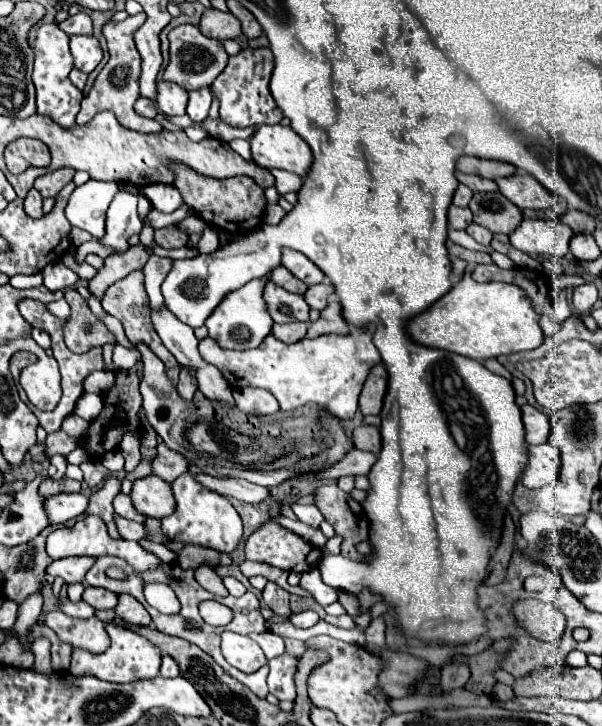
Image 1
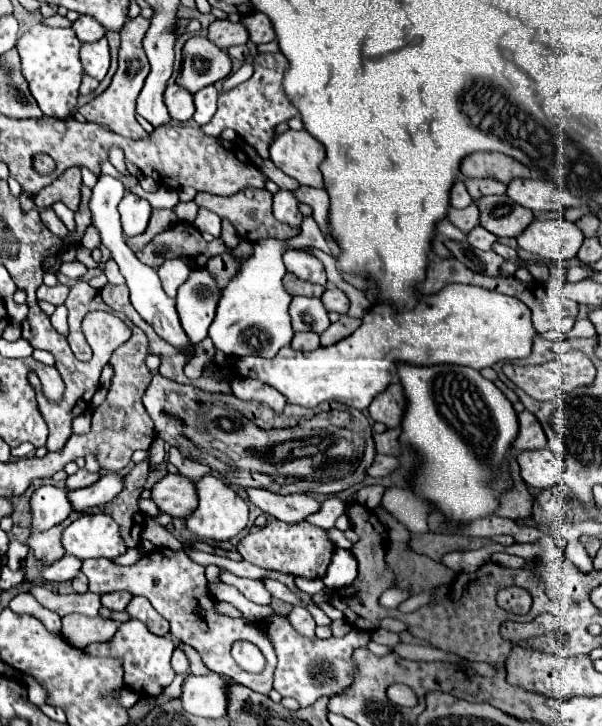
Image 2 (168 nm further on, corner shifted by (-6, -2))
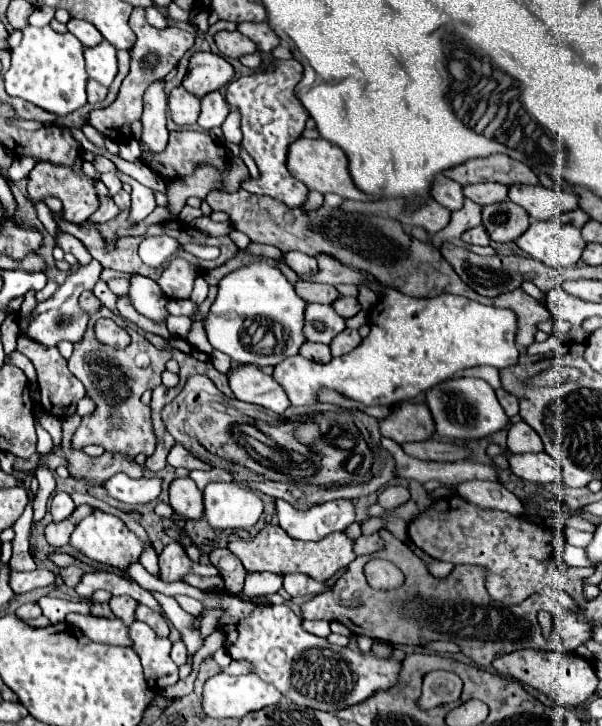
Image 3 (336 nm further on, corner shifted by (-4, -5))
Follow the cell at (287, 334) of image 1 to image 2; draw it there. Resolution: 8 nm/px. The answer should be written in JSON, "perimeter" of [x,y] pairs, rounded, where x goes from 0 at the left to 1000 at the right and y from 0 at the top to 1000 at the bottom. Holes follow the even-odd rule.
{"perimeter":[[[490,459],[487,467],[483,467],[483,478],[487,481],[497,481],[497,483],[520,483],[527,481],[533,472],[530,472],[530,461],[527,459]]]}

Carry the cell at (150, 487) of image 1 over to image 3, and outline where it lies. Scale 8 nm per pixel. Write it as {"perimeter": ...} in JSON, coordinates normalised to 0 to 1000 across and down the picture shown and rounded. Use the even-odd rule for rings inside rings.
{"perimeter":[[[291,658],[281,669],[284,683],[284,700],[291,708],[307,713],[334,713],[337,711],[337,678],[327,672],[327,667],[317,658]]]}

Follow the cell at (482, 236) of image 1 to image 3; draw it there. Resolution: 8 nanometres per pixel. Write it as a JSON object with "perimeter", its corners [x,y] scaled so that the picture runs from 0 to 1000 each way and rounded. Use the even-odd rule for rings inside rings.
{"perimeter":[[[792,311],[792,314],[782,314],[779,320],[766,322],[766,331],[769,333],[779,333],[779,336],[796,336],[796,339],[812,339],[812,322],[802,311]]]}

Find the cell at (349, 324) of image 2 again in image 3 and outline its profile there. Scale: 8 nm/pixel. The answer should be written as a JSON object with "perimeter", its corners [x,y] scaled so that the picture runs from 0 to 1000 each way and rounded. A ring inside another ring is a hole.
{"perimeter":[[[573,452],[573,455],[553,468],[553,474],[550,474],[550,485],[553,485],[553,490],[570,490],[570,488],[590,482],[596,474],[600,474],[600,463],[596,463],[596,457],[593,457],[593,455],[580,455],[580,452]]]}

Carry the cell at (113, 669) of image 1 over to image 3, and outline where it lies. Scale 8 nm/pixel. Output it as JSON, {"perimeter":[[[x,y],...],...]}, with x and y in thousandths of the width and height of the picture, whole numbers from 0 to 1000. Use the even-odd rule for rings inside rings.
{"perimeter":[[[224,854],[221,862],[214,862],[214,876],[221,882],[221,895],[234,906],[248,948],[264,953],[297,937],[297,920],[281,904],[281,879],[264,879],[241,857],[231,854]]]}

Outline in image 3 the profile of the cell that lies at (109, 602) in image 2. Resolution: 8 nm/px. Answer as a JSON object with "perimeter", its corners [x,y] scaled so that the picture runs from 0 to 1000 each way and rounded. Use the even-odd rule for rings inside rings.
{"perimeter":[[[188,821],[184,829],[181,829],[181,835],[184,835],[188,846],[194,851],[201,851],[211,862],[221,860],[221,854],[224,854],[224,837],[228,837],[228,829],[221,824],[214,824],[214,821],[208,821],[208,824],[204,821]]]}

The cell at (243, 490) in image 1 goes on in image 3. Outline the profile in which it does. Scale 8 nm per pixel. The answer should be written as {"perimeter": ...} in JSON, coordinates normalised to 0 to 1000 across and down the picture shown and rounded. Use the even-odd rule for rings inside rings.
{"perimeter":[[[460,689],[463,725],[493,744],[537,744],[550,733],[570,733],[590,719],[586,689],[553,689],[520,697],[507,705],[490,702],[480,691]]]}

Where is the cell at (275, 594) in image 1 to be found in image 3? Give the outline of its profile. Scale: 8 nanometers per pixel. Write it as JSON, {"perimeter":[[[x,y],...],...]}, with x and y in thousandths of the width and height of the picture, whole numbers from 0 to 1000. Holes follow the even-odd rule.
{"perimeter":[[[507,854],[507,857],[503,857],[503,862],[507,862],[507,868],[510,868],[510,871],[527,873],[527,876],[537,876],[537,879],[543,879],[543,876],[550,873],[547,857],[540,857],[540,854]]]}

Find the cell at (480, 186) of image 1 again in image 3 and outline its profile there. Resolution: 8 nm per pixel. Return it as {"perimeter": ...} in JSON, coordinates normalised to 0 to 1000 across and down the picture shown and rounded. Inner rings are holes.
{"perimeter":[[[799,251],[799,253],[782,253],[782,256],[769,256],[769,267],[799,281],[822,281],[822,278],[836,278],[842,275],[842,256],[839,253],[826,253],[826,251]]]}

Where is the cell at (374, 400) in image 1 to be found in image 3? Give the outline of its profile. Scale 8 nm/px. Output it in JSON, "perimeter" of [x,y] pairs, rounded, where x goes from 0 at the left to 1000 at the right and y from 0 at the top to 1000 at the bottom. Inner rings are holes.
{"perimeter":[[[666,554],[653,562],[653,573],[646,573],[646,579],[633,579],[630,587],[633,598],[659,612],[703,609],[723,601],[723,581],[706,556]]]}

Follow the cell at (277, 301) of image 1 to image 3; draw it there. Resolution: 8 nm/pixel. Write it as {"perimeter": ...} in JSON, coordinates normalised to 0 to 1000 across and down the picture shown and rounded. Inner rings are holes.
{"perimeter":[[[513,419],[507,427],[507,463],[513,471],[550,474],[550,468],[573,455],[573,441],[550,424]]]}

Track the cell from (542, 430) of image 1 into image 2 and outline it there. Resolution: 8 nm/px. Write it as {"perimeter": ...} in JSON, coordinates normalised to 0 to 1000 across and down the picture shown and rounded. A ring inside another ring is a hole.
{"perimeter":[[[879,566],[862,569],[862,599],[852,610],[852,616],[872,621],[872,618],[902,618],[909,616],[909,602],[899,591],[899,583],[892,574]]]}

